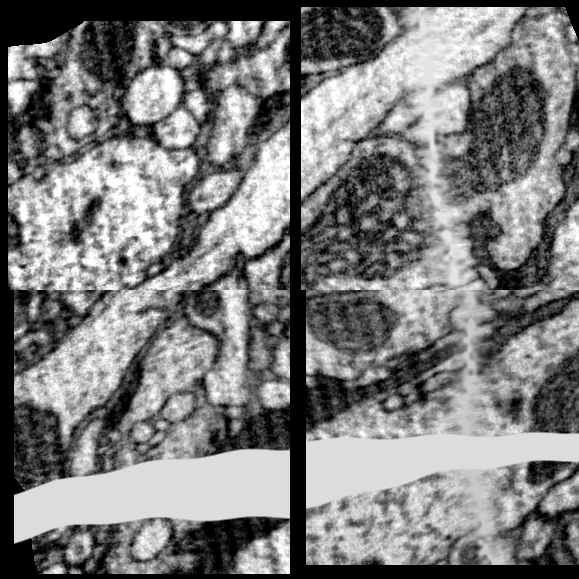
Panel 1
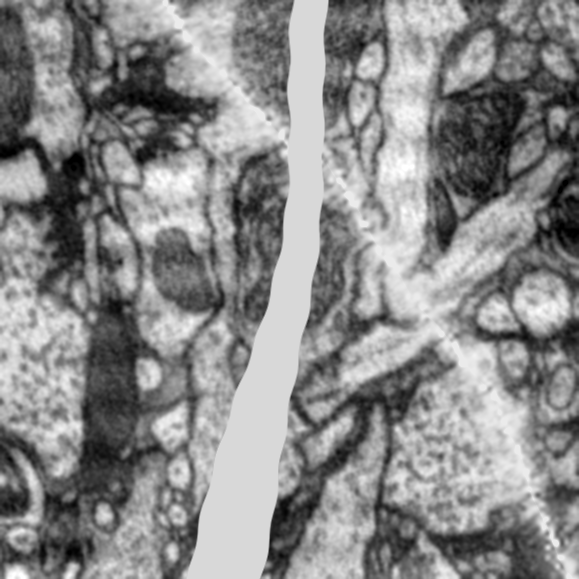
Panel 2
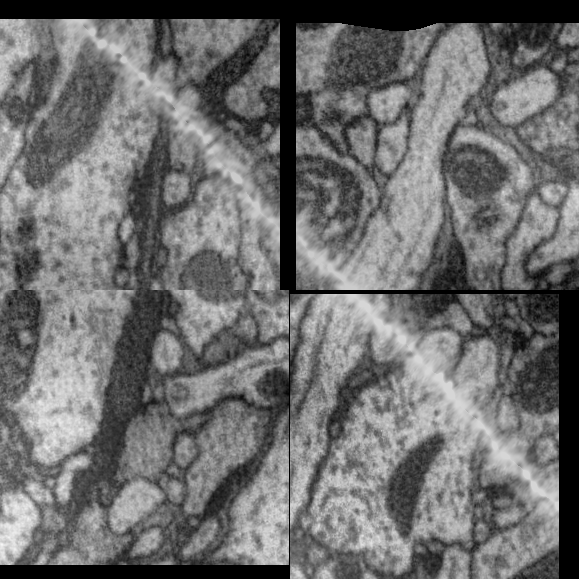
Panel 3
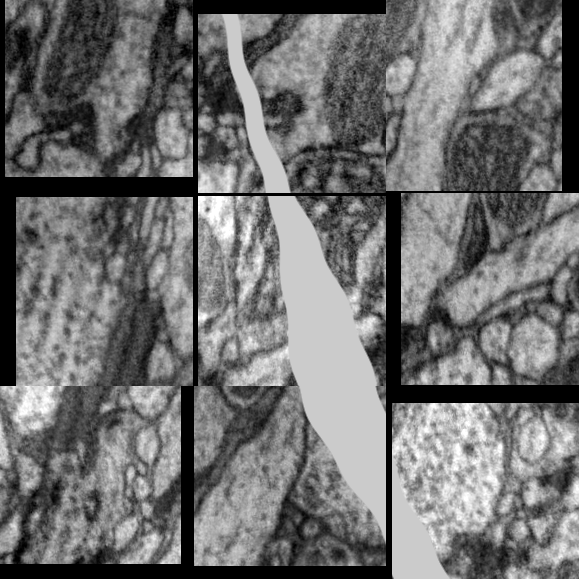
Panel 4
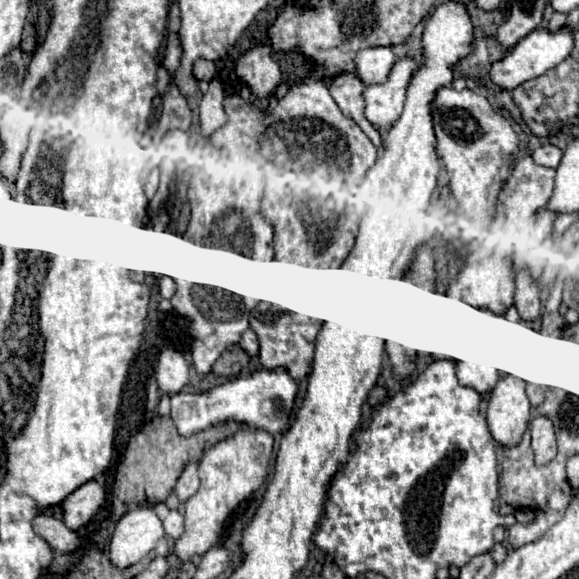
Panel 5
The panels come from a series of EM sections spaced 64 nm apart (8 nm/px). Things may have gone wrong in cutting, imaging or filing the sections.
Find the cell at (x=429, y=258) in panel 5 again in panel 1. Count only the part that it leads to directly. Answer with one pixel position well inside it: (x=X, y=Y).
(x=213, y=191)

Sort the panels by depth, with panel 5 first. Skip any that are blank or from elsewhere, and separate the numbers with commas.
5, 3, 1, 4, 2

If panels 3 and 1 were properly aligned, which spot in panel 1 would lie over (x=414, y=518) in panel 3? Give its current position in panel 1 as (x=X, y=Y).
(x=41, y=235)

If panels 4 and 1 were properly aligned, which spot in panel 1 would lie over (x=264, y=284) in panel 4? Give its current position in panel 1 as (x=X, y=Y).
(x=314, y=277)

